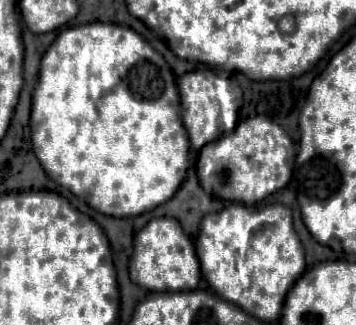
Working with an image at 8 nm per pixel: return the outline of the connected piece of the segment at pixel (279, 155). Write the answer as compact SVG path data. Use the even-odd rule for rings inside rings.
M263 115L238 122L231 133L207 143L197 161L197 175L205 193L241 203L257 203L283 189L293 174L296 146L283 127Z

